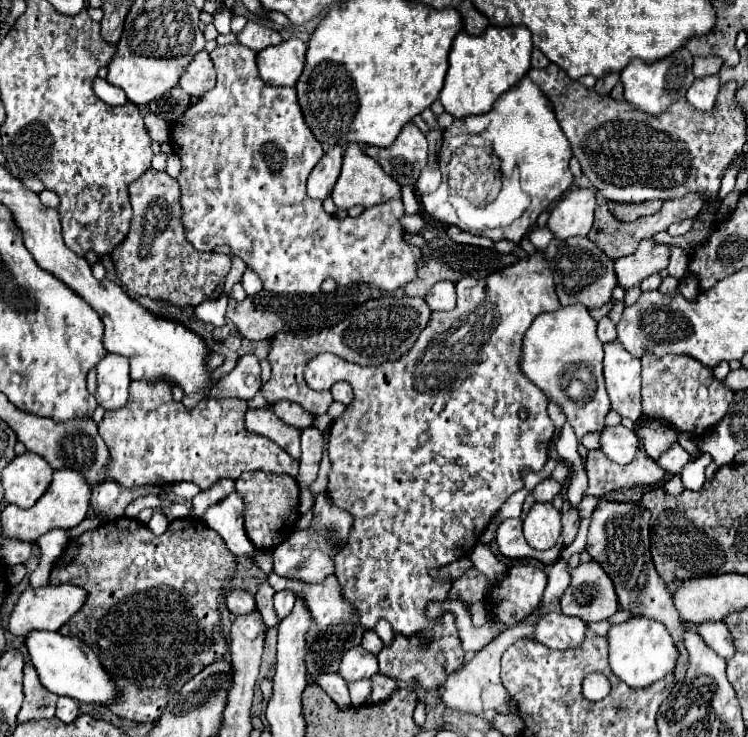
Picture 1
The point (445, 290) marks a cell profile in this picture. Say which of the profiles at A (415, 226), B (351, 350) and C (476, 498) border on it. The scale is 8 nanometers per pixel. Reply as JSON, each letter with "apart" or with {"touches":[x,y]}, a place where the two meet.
{"A":"apart","B":{"touches":[427,304]},"C":{"touches":[454,305]}}

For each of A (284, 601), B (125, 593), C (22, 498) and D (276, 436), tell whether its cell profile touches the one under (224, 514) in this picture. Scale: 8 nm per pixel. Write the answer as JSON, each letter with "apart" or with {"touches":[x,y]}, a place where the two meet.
{"A":"apart","B":{"touches":[220,536]},"C":"apart","D":"apart"}

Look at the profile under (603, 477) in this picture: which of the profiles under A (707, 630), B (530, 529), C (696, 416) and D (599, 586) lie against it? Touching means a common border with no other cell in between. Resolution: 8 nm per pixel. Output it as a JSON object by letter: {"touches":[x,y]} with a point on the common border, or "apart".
{"A":"apart","B":"apart","C":"apart","D":"apart"}

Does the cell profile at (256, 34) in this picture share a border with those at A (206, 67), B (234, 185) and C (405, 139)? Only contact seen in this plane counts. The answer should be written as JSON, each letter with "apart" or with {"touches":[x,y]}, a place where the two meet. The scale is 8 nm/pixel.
{"A":"apart","B":{"touches":[248,47]},"C":"apart"}

